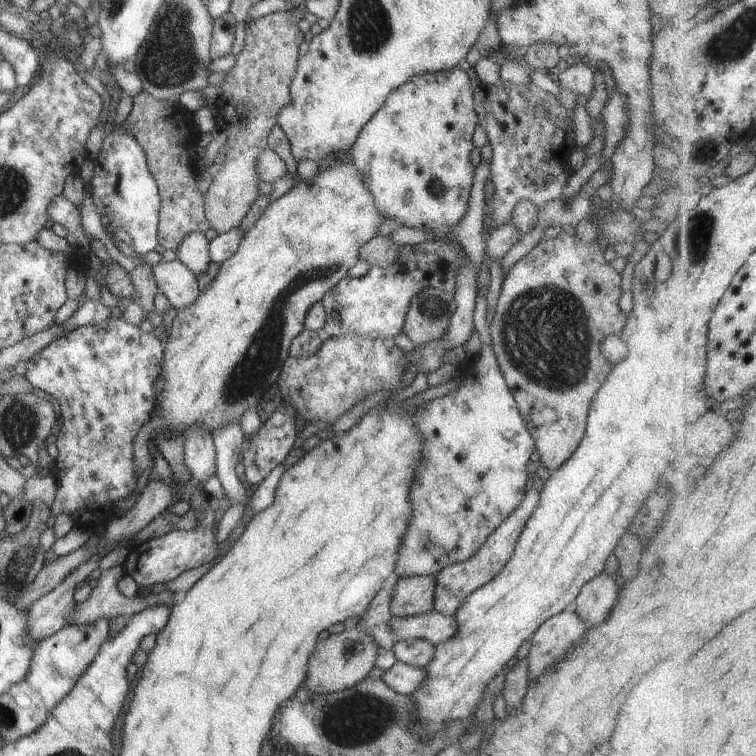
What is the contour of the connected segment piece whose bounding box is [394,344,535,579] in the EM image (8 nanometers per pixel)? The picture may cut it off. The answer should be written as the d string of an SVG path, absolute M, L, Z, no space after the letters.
M482 344L479 350L480 358L472 368L464 370L464 382L460 382L459 390L414 409L412 422L425 443L408 494L412 518L398 546L394 568L398 579L436 575L444 567L470 558L524 500L524 488L530 476L526 466L535 452L535 442L504 380L493 346Z

